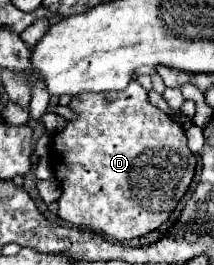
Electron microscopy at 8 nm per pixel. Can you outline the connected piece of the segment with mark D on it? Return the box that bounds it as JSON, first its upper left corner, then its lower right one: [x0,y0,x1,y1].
[50,80,196,240]

